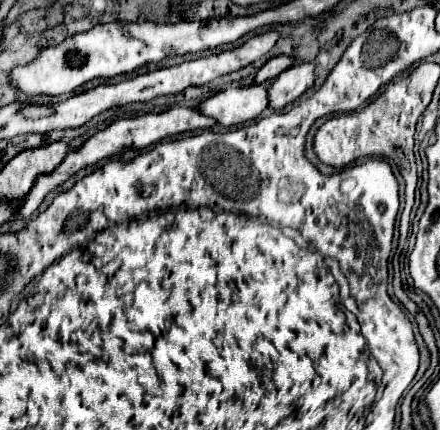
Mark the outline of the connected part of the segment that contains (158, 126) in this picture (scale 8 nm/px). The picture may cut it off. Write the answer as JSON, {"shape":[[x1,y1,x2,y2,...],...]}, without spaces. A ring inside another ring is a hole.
{"shape":[[174,107,174,109,168,109,168,111,162,111,162,113,148,113,148,115,140,115,140,119,118,119,114,121,110,127,98,131,96,135,92,135,80,149,76,151,70,151,66,155,66,159,48,175,40,175,34,183,34,187,30,189,30,193,26,195,24,203,22,203,22,211,20,211,20,217,22,219,28,219,38,207,40,203,44,201,44,197,56,189,58,185,62,185,66,179,70,179,74,173,78,173,80,169,88,167,88,165,94,165,106,157,112,157,124,149,144,149,152,143,158,143,170,135,178,135,178,133,186,133,186,131,196,131,196,129,210,129,216,125,216,119,208,117,208,115,202,115,198,111,198,107]]}

